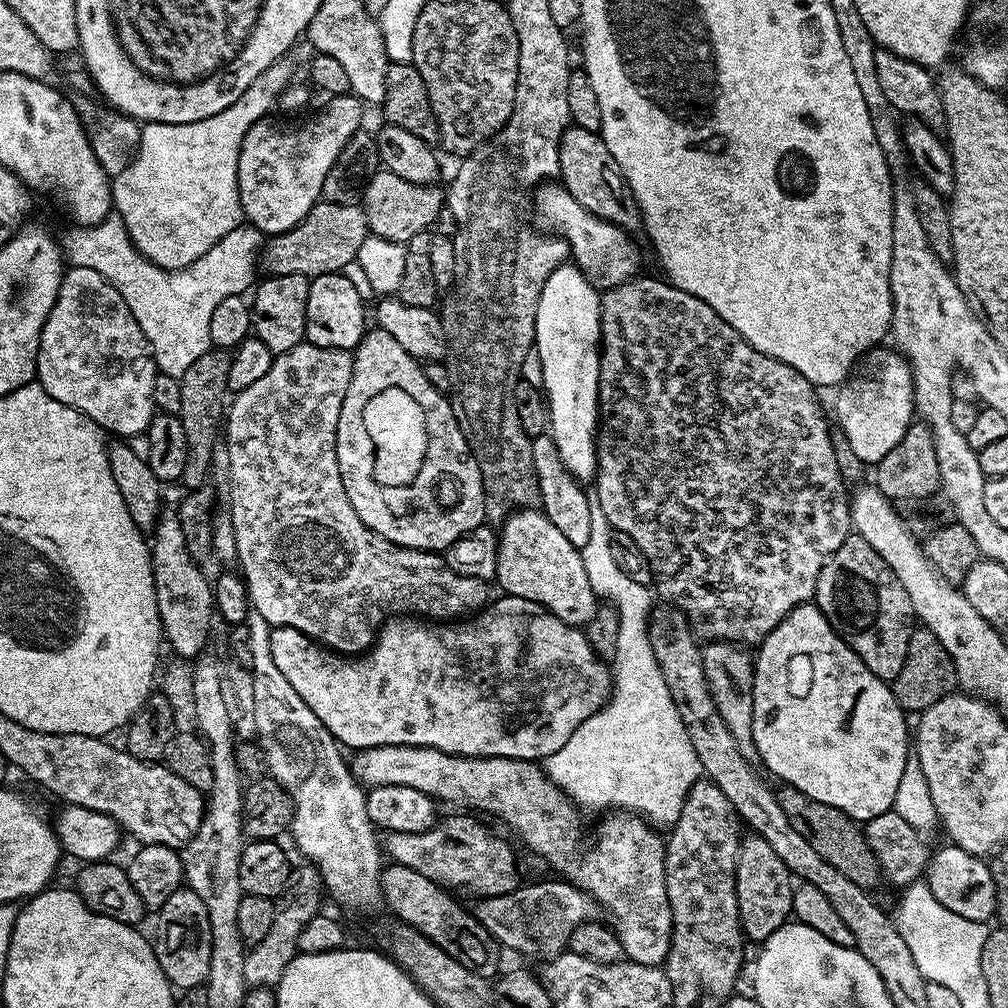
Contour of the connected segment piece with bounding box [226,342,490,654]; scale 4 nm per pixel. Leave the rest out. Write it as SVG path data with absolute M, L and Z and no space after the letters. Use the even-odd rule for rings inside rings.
M301 342L298 346L294 346L289 352L281 352L273 359L270 370L262 378L258 378L258 382L254 382L254 386L246 386L246 390L235 393L231 397L230 403L226 408L226 424L228 422L228 437L226 443L228 446L228 457L230 458L230 466L228 467L228 474L226 483L228 483L228 505L226 511L232 518L232 525L234 526L234 538L236 539L236 560L238 561L239 571L244 577L244 584L248 587L248 602L251 611L262 614L262 618L266 618L269 626L277 628L293 628L302 634L306 634L317 644L341 654L360 654L372 647L379 631L380 625L385 620L398 616L401 614L411 614L417 618L431 618L436 622L452 622L457 618L467 617L469 614L475 614L489 603L490 595L488 596L488 588L490 588L489 581L479 580L477 576L463 576L454 570L450 570L450 566L444 560L443 555L435 552L423 552L417 548L403 548L394 542L390 542L386 538L382 538L378 534L374 534L374 530L370 530L370 526L366 526L366 522L362 522L362 518L358 518L358 514L354 514L354 506L350 506L350 498L346 494L346 486L342 486L342 474L338 470L338 454L336 453L336 435L338 434L338 418L342 414L342 402L346 398L346 390L350 390L350 378L352 377L352 357L351 351L343 348L323 348L322 346L314 346L307 342Z

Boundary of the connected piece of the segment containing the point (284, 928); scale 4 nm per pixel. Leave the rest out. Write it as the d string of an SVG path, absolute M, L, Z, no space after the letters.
M308 866L304 877L300 874L293 875L288 881L288 889L277 896L274 903L274 923L270 926L270 934L262 938L262 942L251 945L244 954L244 982L248 988L272 988L280 983L282 974L290 966L290 962L300 952L298 934L310 922L312 916L317 915L322 896L322 879L315 867Z

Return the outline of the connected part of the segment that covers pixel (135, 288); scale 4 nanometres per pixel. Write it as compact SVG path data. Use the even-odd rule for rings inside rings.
M109 214L105 220L97 224L90 224L87 226L72 226L72 229L65 234L64 240L62 236L62 256L71 267L85 268L86 270L98 270L98 274L102 274L102 278L106 278L106 282L110 282L110 286L114 286L114 290L118 290L118 294L122 294L122 302L126 302L126 306L130 310L130 314L134 314L134 322L138 322L138 326L142 330L142 334L146 334L146 342L152 351L152 357L156 360L157 365L164 370L179 370L184 372L198 358L206 354L209 349L213 347L212 339L210 338L210 317L214 315L214 310L218 307L218 302L222 302L222 298L230 298L231 296L244 296L245 293L253 287L254 279L252 275L255 274L256 268L258 272L258 257L266 243L265 233L260 232L250 223L241 222L234 230L230 230L230 234L222 237L214 246L210 246L210 250L206 250L206 254L202 254L202 258L195 260L190 266L179 268L178 270L166 270L159 268L154 262L146 259L142 253L137 252L134 242L128 236L126 226L120 221L119 216Z

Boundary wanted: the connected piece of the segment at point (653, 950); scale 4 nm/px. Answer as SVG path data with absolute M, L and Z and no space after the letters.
M378 746L377 748L362 748L355 753L356 756L351 757L350 769L353 776L360 781L364 786L386 786L387 784L393 784L394 786L414 786L414 790L422 790L426 795L431 796L433 800L437 802L443 802L443 800L449 800L452 804L469 804L472 808L481 808L484 812L493 812L496 816L501 816L518 835L524 839L526 847L532 851L537 852L544 860L549 860L554 867L557 868L557 873L563 874L571 883L575 884L577 888L582 892L587 892L597 905L605 913L608 912L612 916L616 916L616 924L614 923L614 931L617 938L622 942L624 947L625 957L631 963L645 964L646 966L660 966L668 959L668 951L672 946L672 915L670 914L670 906L668 905L668 899L666 898L666 882L664 881L664 850L666 847L666 840L663 835L659 836L657 829L650 826L649 821L640 814L629 814L627 811L620 810L615 814L608 814L604 821L600 824L600 833L596 836L596 841L592 844L592 849L585 854L580 849L580 843L584 840L584 832L580 829L580 816L577 805L573 804L572 798L568 796L563 790L559 788L554 781L548 777L547 771L539 763L531 760L515 760L514 758L506 758L505 756L452 756L448 752L443 752L437 748L415 748L414 746Z

